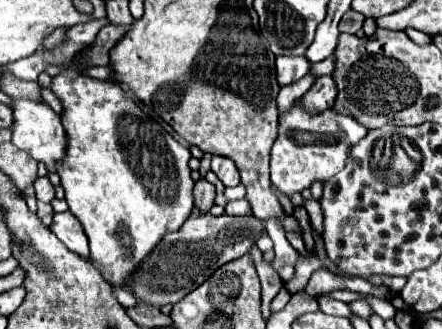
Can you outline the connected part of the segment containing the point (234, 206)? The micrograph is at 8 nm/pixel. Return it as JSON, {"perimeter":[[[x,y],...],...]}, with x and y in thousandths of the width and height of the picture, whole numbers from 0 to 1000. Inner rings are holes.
{"perimeter":[[[554,605],[532,611],[532,617],[514,617],[514,623],[509,623],[509,641],[514,641],[518,653],[568,653],[563,611],[554,611]]]}

